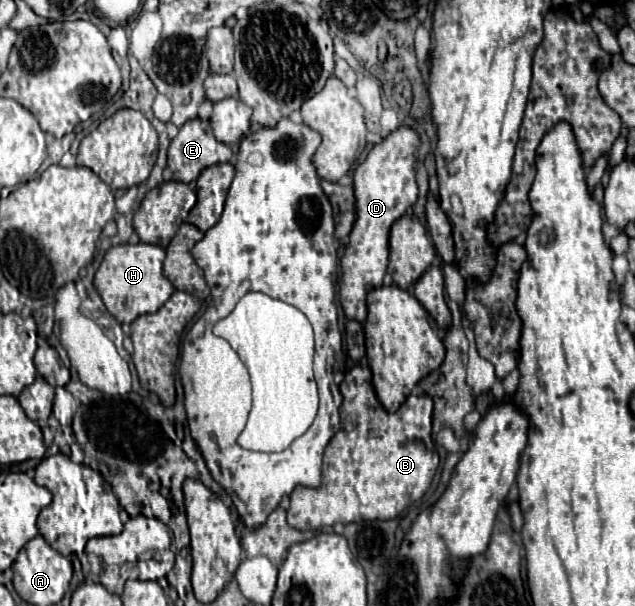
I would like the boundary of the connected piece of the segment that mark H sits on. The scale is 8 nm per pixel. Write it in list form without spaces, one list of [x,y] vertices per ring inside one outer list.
[[[119,244],[107,250],[97,274],[95,288],[105,304],[105,308],[123,324],[131,324],[141,314],[157,312],[169,296],[175,292],[173,284],[163,274],[165,250],[157,244]]]

